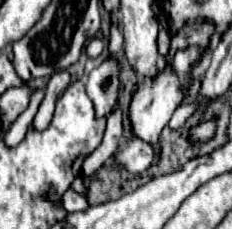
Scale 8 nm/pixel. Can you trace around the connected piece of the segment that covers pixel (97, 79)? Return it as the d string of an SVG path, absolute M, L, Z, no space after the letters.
M106 57L86 79L86 93L94 103L96 119L108 119L118 107L120 69L112 57Z

